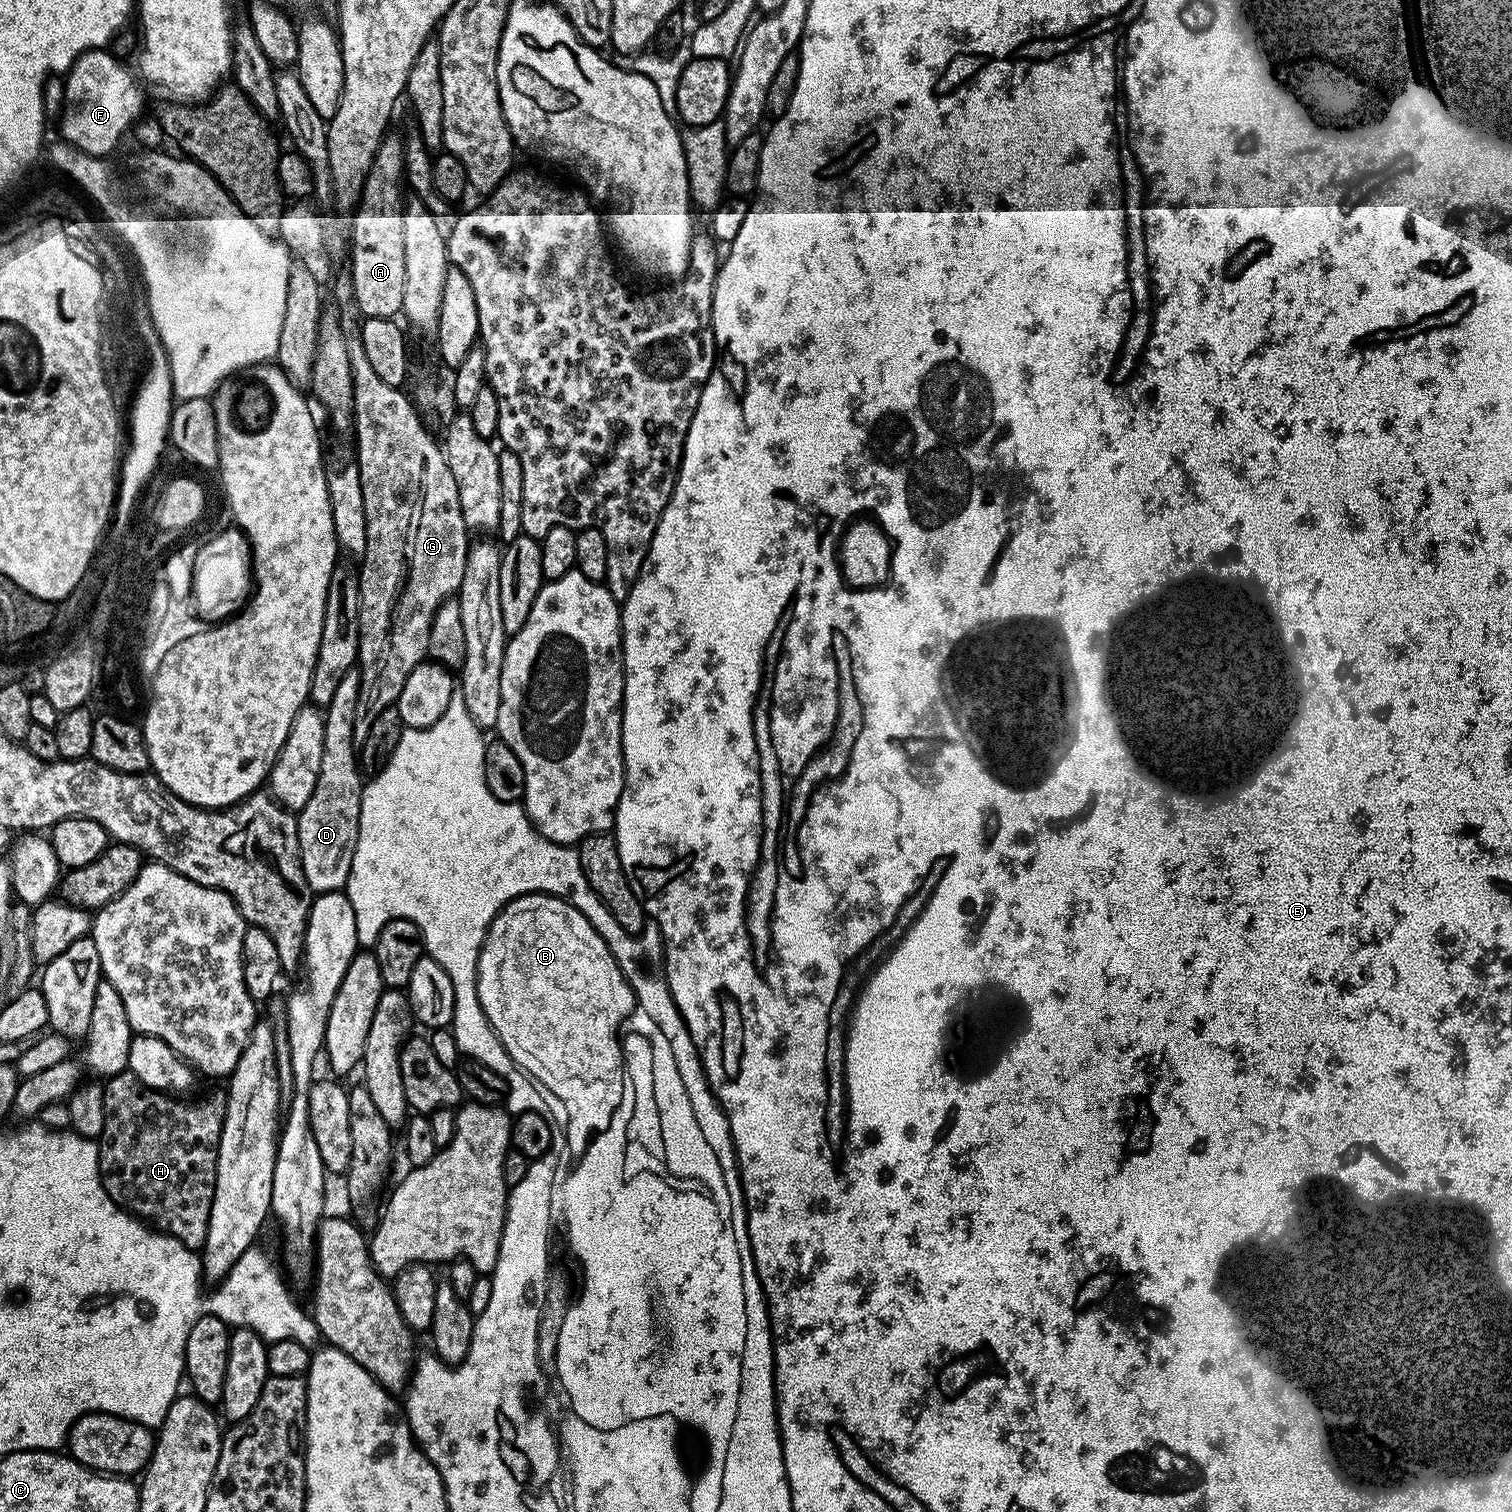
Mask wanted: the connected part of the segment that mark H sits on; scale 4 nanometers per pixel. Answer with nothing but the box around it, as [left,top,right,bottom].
[98,1070,225,1250]

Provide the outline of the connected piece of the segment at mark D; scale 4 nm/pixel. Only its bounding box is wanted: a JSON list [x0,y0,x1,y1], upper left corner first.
[296,667,365,894]

